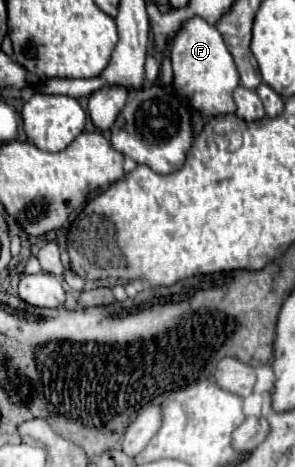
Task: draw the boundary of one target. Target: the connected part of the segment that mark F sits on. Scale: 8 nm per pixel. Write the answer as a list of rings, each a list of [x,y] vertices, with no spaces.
[[[200,16],[188,18],[170,42],[170,58],[174,68],[176,90],[184,94],[200,114],[218,116],[236,110],[232,92],[240,84],[240,76],[234,58],[214,24],[208,24]]]

